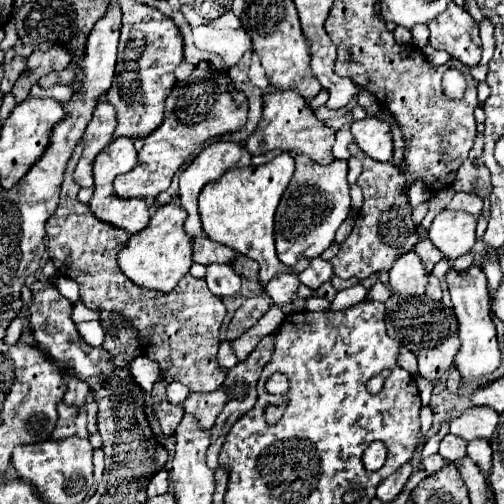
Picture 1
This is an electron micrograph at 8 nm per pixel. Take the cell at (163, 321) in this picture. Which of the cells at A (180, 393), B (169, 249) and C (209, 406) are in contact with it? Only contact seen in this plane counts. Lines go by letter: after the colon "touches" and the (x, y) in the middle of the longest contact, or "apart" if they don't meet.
A: touches (166, 395)
B: touches (136, 283)
C: touches (206, 393)

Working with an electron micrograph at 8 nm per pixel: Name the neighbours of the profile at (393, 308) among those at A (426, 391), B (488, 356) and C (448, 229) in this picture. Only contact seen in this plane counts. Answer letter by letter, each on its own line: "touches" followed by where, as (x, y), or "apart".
A: touches (427, 379)
B: touches (457, 334)
C: apart

